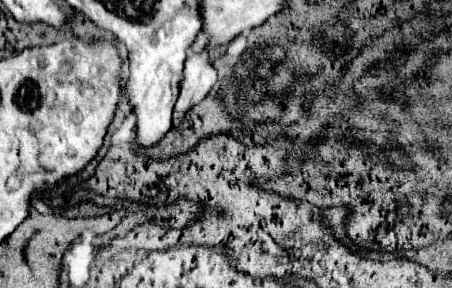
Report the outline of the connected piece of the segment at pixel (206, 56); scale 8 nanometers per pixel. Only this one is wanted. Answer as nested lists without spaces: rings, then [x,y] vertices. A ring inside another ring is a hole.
[[[210,47],[192,51],[186,59],[184,81],[182,81],[180,97],[174,107],[174,121],[180,123],[184,113],[194,105],[198,105],[210,93],[214,83],[216,83],[216,69],[210,59]]]

